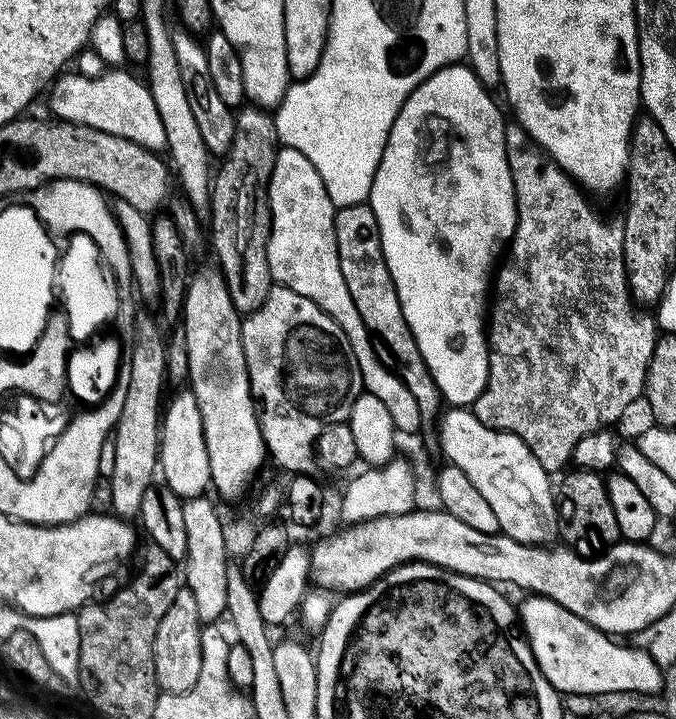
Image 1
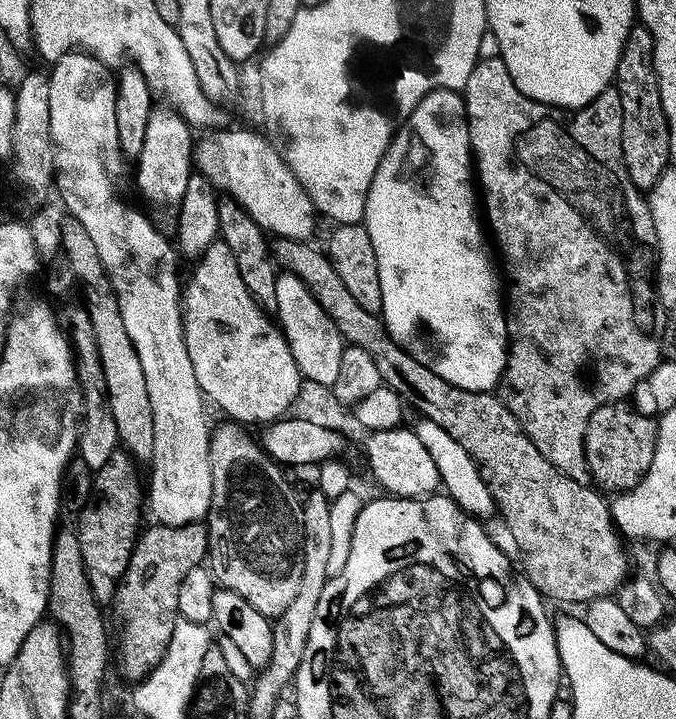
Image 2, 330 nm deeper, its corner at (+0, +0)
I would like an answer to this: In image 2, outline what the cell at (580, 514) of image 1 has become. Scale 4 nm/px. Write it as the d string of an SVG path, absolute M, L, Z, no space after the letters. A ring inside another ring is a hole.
M627 399L598 406L586 422L584 457L591 483L605 493L623 494L643 478L654 462L657 421L642 414ZM605 488L605 489L604 489ZM608 491L608 492L607 492Z

